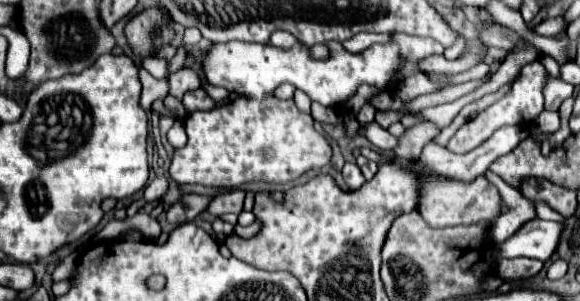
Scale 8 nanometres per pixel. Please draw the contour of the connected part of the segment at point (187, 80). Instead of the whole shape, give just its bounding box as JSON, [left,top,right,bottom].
[170,71,200,99]

